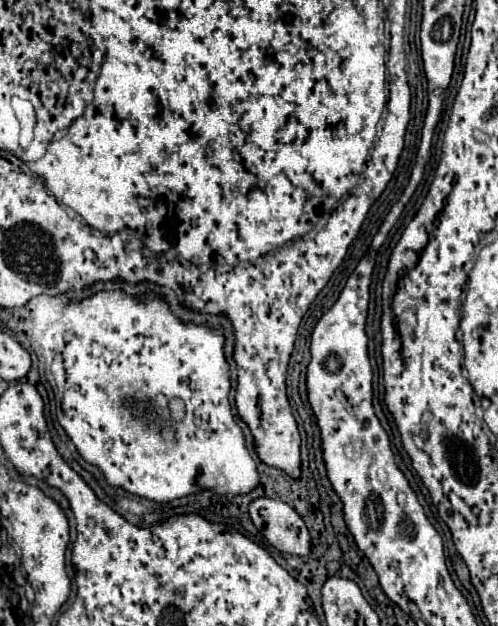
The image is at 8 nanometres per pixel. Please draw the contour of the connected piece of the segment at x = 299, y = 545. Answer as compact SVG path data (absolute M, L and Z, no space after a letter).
M258 498L250 504L250 518L254 526L280 552L308 557L311 538L302 518L288 504L270 498Z

